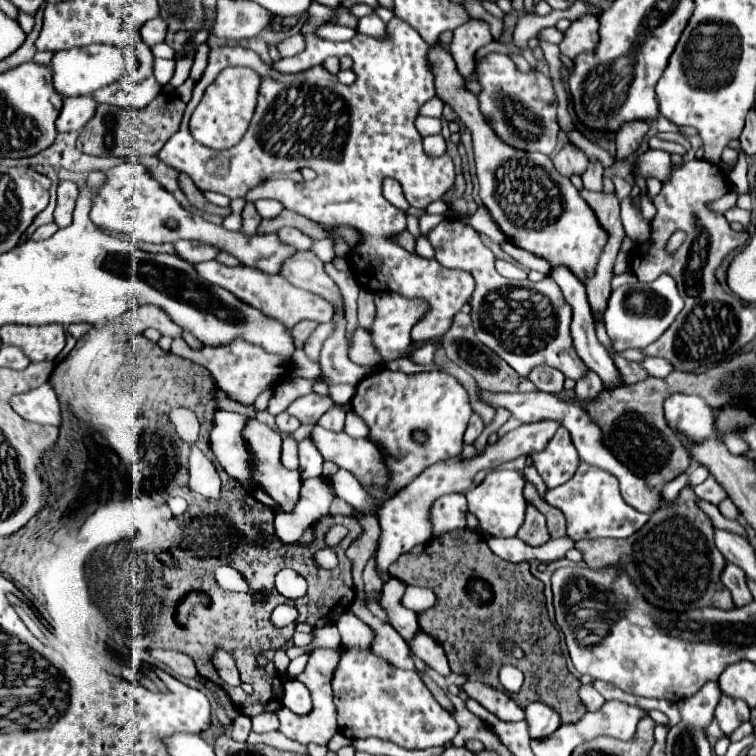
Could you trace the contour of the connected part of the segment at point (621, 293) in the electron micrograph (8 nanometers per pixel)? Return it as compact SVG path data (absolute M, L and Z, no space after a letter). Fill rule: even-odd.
M660 276L650 284L638 282L636 286L620 286L610 294L608 308L604 314L606 322L606 332L614 344L616 350L626 350L626 348L646 348L654 340L658 340L664 330L676 320L684 306L682 296L678 294L676 282L672 276Z

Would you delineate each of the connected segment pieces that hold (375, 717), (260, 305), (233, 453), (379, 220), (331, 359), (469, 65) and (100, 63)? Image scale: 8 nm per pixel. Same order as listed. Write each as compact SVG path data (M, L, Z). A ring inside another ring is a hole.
M340 648L340 662L332 678L334 704L338 708L340 732L354 738L382 738L402 748L446 746L458 732L458 724L420 680L418 672L392 666L370 648Z
M216 260L210 262L200 262L196 264L196 272L206 280L212 282L214 286L220 286L228 292L232 292L236 298L240 298L240 302L248 302L248 306L256 306L260 312L264 312L266 316L278 320L280 324L284 324L288 330L294 328L298 322L302 320L314 320L314 322L330 322L330 302L324 302L324 298L314 296L312 292L300 290L300 288L292 288L292 284L284 282L284 278L280 278L279 274L264 274L256 268L248 268L248 266L222 266Z
M216 412L214 428L210 432L210 448L220 466L240 482L248 482L252 474L250 452L246 448L246 442L240 438L240 430L244 428L244 424L246 416L234 412Z
M310 18L310 24L304 26L306 50L296 56L272 62L274 70L268 64L264 64L260 60L260 56L252 50L246 50L240 46L212 48L207 67L194 86L192 98L186 105L180 128L160 150L158 158L164 164L168 164L170 168L176 168L178 172L188 174L202 192L212 190L212 192L220 192L228 198L242 198L250 190L244 196L248 202L256 202L260 198L272 198L272 200L282 202L284 208L288 208L296 214L302 214L314 222L320 222L328 228L352 226L354 230L358 230L360 240L356 246L350 248L350 264L352 264L352 270L354 270L360 286L366 290L372 290L370 280L378 280L376 292L392 290L406 298L424 298L432 306L432 310L430 310L430 314L426 314L424 326L412 328L412 338L414 338L414 342L428 340L438 334L444 334L448 330L448 326L452 326L452 318L460 312L460 308L470 300L470 296L474 292L474 278L472 278L472 274L468 274L464 270L444 268L435 259L422 260L420 256L406 252L400 244L394 242L394 236L406 230L406 216L404 216L404 212L400 212L398 208L394 208L390 202L384 200L382 180L384 178L398 180L402 184L406 200L414 208L426 208L430 202L436 202L436 200L442 200L442 202L446 202L446 206L450 206L448 190L454 186L454 176L456 176L454 162L450 156L448 158L426 156L426 152L422 148L422 136L418 134L418 130L414 126L420 106L434 96L434 74L426 60L430 46L420 38L420 34L416 34L416 30L412 30L412 26L408 26L406 22L400 22L400 18L392 18L386 24L384 42L380 42L380 40L376 42L376 38L364 36L364 34L356 34L356 38L352 38L350 42L328 42L328 40L314 36L314 30L322 24L326 24L326 20L328 18ZM330 56L350 56L352 72L358 74L358 70L361 69L360 78L350 86L342 86L336 80L336 76L328 74L320 66ZM230 66L248 66L248 68L256 70L262 78L262 86L260 86L260 96L258 96L258 108L254 112L254 118L252 118L252 124L250 124L246 136L236 146L216 152L194 140L189 130L189 121L206 88L214 82L214 78L224 68L230 68ZM304 166L318 172L318 178L314 180L314 187L308 187L308 182L292 182L292 180L282 180L282 178L262 182L264 178L268 178L274 172L292 172L292 170L300 170Z
M334 310L334 332L328 336L320 350L320 376L328 382L328 386L334 384L352 384L356 386L364 376L372 374L374 368L364 368L356 366L354 362L348 360L346 350L346 316L342 310Z
M482 20L466 22L464 26L454 30L454 38L450 42L450 54L454 62L458 64L458 72L466 80L472 78L476 70L476 60L474 60L476 50L480 50L488 42L492 42L492 34L490 34L488 24Z
M92 44L86 48L70 48L64 52L56 52L52 60L52 70L54 70L54 88L60 90L64 96L88 96L116 80L126 70L134 70L138 66L134 54L126 54L124 50L108 44Z

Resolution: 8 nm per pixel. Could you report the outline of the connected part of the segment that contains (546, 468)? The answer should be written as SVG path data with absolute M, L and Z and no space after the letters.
M558 428L544 452L532 456L536 470L540 472L544 484L558 486L572 478L578 466L578 454L566 428Z

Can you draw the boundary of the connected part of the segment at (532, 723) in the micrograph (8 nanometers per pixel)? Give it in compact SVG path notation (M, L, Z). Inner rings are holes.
M540 702L530 704L524 710L524 720L528 722L528 734L530 738L546 738L560 726L558 714L550 706L542 706Z

